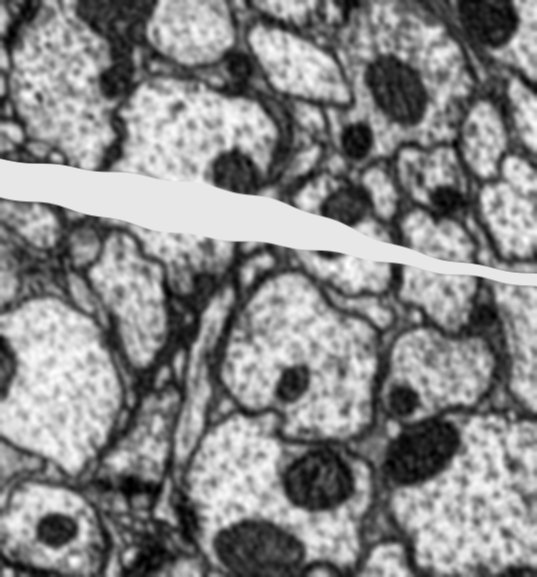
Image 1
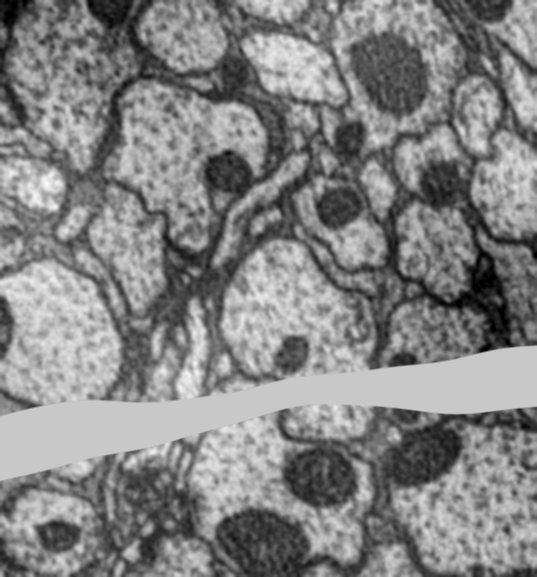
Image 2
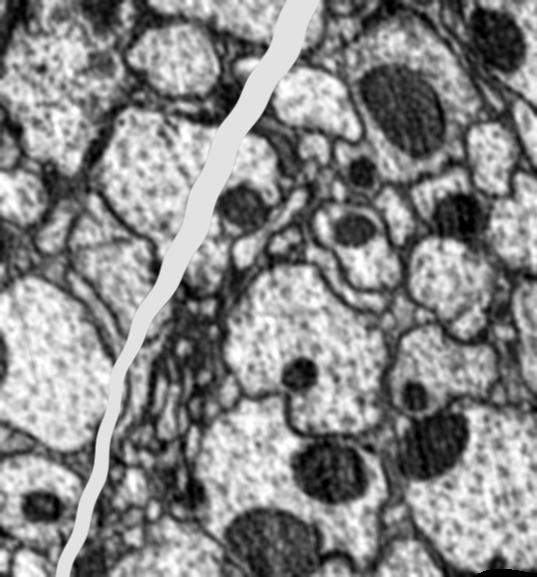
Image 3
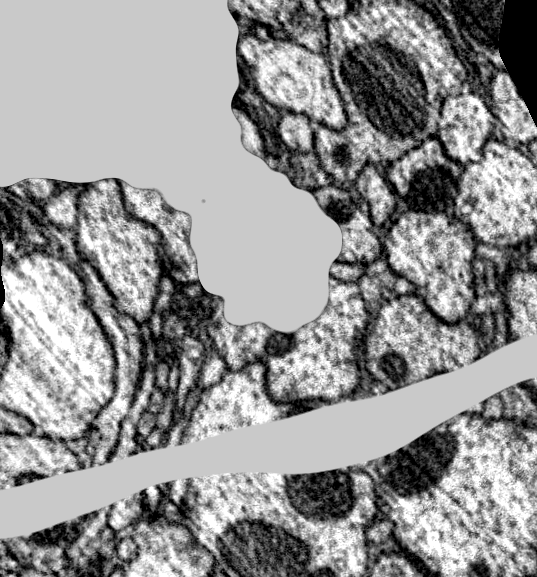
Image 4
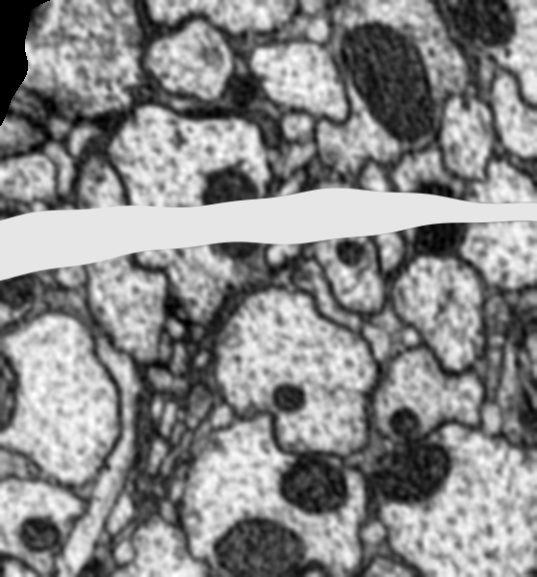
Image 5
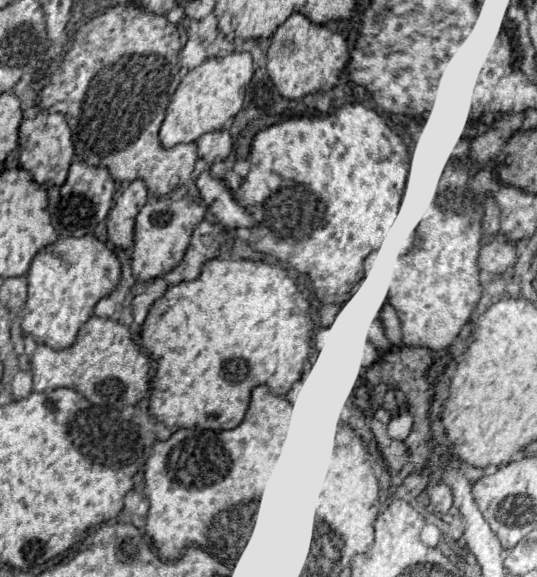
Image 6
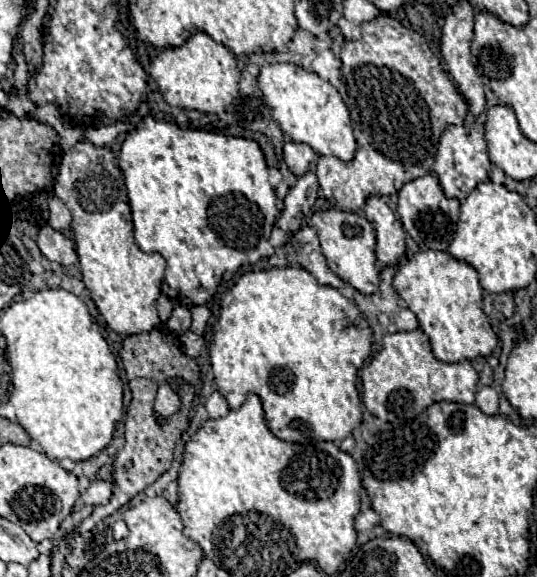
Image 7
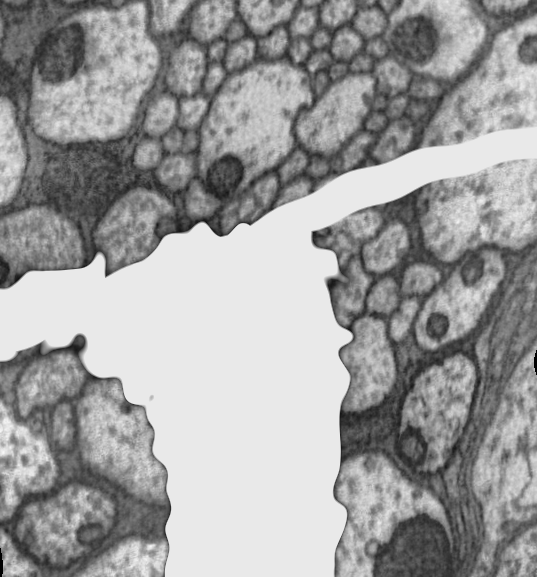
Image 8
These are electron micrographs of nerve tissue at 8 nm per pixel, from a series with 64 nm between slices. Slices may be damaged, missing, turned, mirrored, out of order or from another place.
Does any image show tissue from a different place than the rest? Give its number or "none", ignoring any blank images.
8

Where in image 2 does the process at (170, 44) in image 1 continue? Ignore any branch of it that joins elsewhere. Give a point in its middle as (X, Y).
(184, 32)

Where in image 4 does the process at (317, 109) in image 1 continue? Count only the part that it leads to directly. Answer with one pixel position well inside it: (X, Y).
(295, 130)

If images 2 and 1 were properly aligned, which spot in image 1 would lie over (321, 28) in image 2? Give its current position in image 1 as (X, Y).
(327, 34)

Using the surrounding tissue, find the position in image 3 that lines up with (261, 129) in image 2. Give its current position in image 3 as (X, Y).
(275, 158)

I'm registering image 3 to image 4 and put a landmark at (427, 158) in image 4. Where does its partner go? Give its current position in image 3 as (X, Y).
(450, 189)

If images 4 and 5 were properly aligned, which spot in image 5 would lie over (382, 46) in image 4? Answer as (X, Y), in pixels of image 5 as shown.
(383, 28)

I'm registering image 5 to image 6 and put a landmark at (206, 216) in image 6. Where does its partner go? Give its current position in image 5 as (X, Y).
(310, 250)

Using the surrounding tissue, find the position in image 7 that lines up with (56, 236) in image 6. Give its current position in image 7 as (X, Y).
(454, 247)

